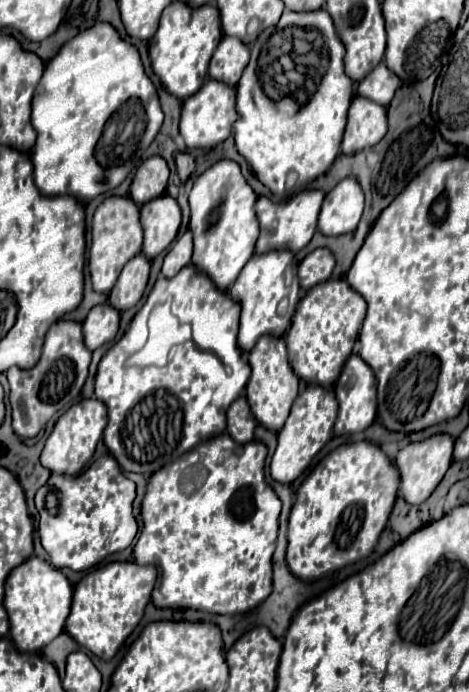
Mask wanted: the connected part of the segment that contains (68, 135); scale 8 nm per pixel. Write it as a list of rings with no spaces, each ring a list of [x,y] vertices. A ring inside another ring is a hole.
[[[98,23],[92,29],[76,35],[58,51],[58,55],[52,61],[46,63],[44,77],[38,83],[34,101],[32,101],[32,113],[34,113],[32,125],[38,133],[38,141],[32,151],[32,163],[34,163],[34,181],[40,193],[46,193],[48,197],[70,195],[70,197],[76,197],[78,201],[90,201],[102,193],[116,189],[124,181],[124,177],[130,173],[130,165],[126,167],[126,173],[118,173],[118,171],[112,173],[112,169],[110,171],[102,169],[94,161],[94,145],[98,143],[104,131],[104,125],[112,117],[112,113],[116,113],[122,107],[122,103],[126,103],[132,97],[140,99],[146,111],[146,131],[144,131],[142,145],[140,145],[140,149],[146,149],[154,141],[162,125],[164,113],[160,109],[160,101],[158,101],[152,81],[144,73],[136,47],[120,39],[120,35],[110,23]]]

